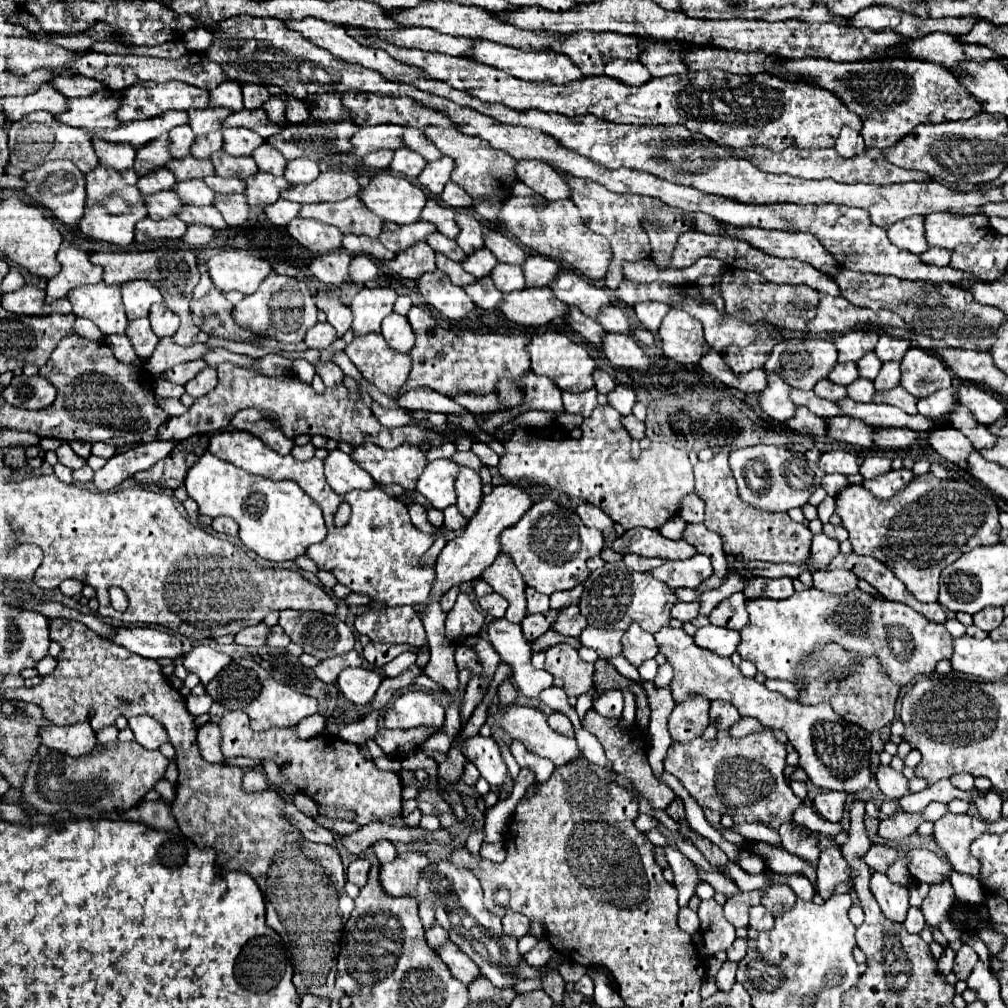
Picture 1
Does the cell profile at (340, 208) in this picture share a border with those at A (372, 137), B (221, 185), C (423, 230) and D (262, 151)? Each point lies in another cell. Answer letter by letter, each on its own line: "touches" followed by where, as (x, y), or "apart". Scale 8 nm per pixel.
A: apart
B: apart
C: touches (381, 230)
D: apart

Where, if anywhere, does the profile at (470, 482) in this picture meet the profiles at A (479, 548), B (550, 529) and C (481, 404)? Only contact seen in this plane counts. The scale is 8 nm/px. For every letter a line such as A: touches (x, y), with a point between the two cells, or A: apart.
A: touches (477, 509)
B: apart
C: apart

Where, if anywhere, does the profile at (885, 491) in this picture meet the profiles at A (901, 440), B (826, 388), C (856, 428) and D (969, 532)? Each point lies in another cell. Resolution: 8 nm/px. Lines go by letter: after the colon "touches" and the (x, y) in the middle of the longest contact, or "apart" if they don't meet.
A: apart
B: apart
C: apart
D: touches (892, 495)

